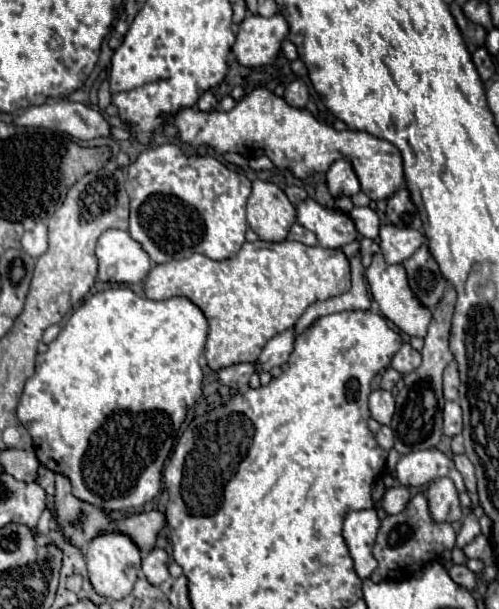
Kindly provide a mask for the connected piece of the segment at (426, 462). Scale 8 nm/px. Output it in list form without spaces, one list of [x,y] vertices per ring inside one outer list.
[[[427,449],[427,451],[415,451],[415,453],[401,455],[395,467],[395,477],[405,487],[425,487],[427,483],[439,477],[449,477],[455,483],[457,491],[461,493],[461,503],[465,507],[471,505],[471,499],[467,495],[459,471],[455,469],[453,461],[439,449]]]

